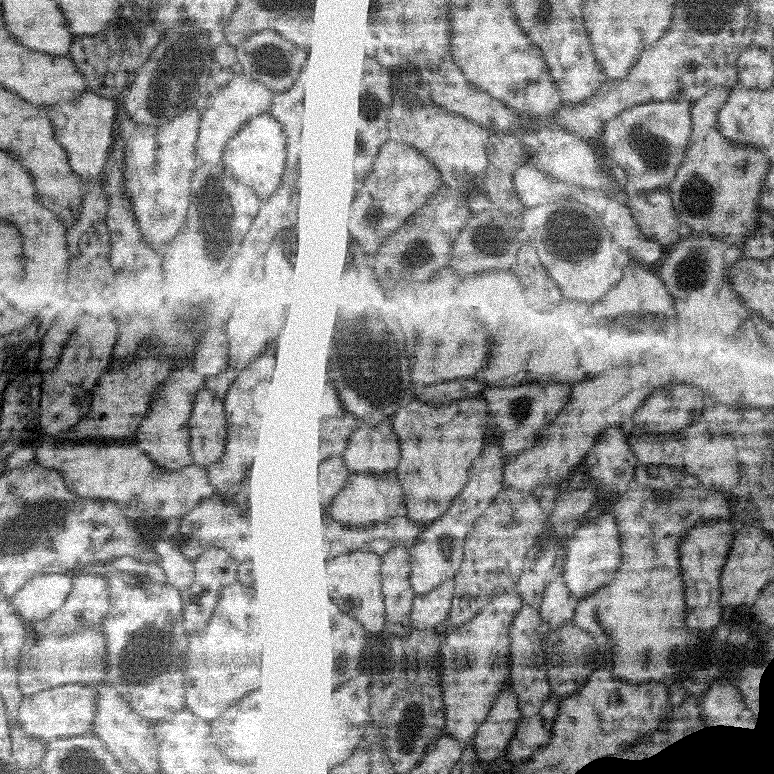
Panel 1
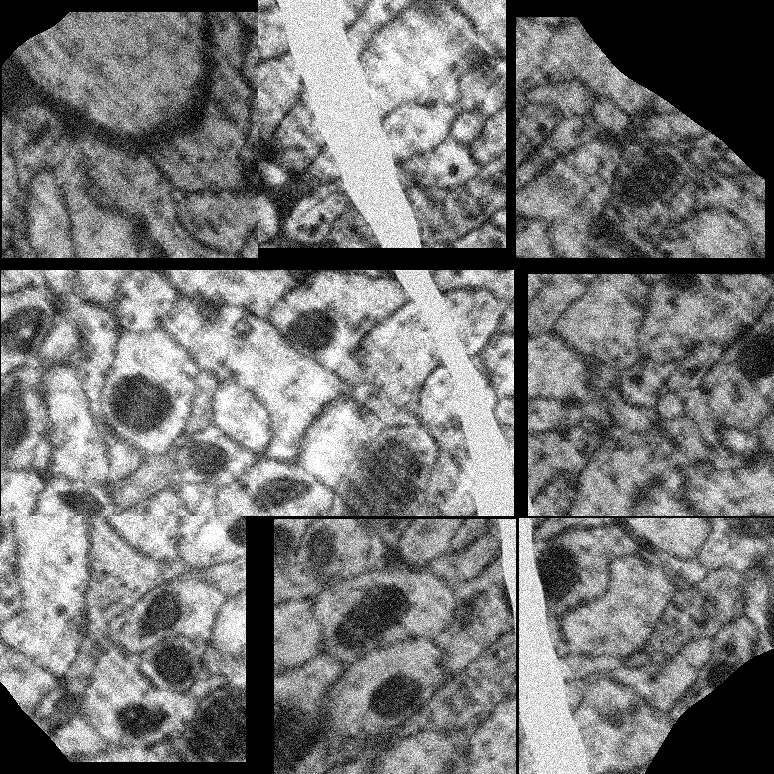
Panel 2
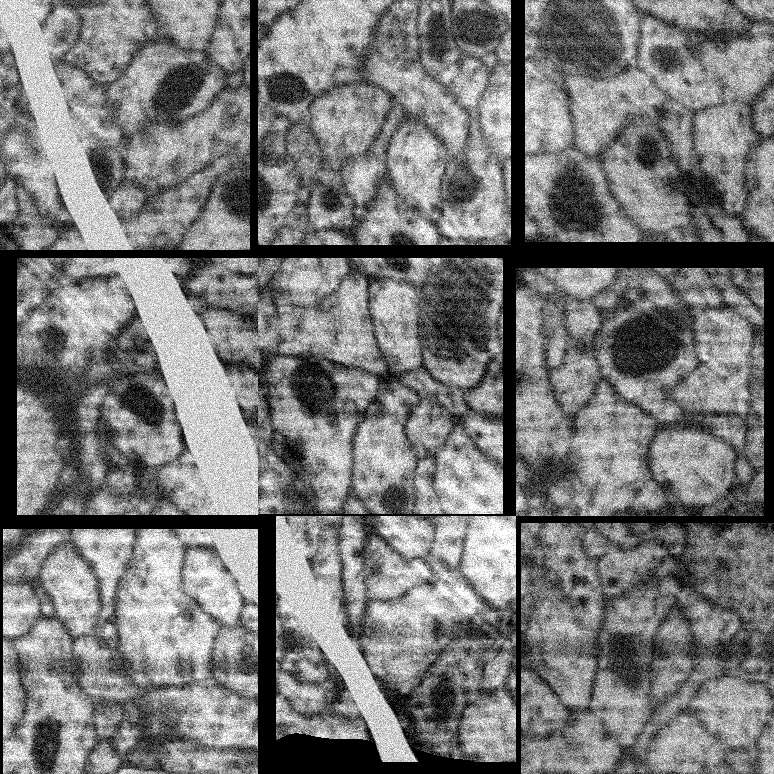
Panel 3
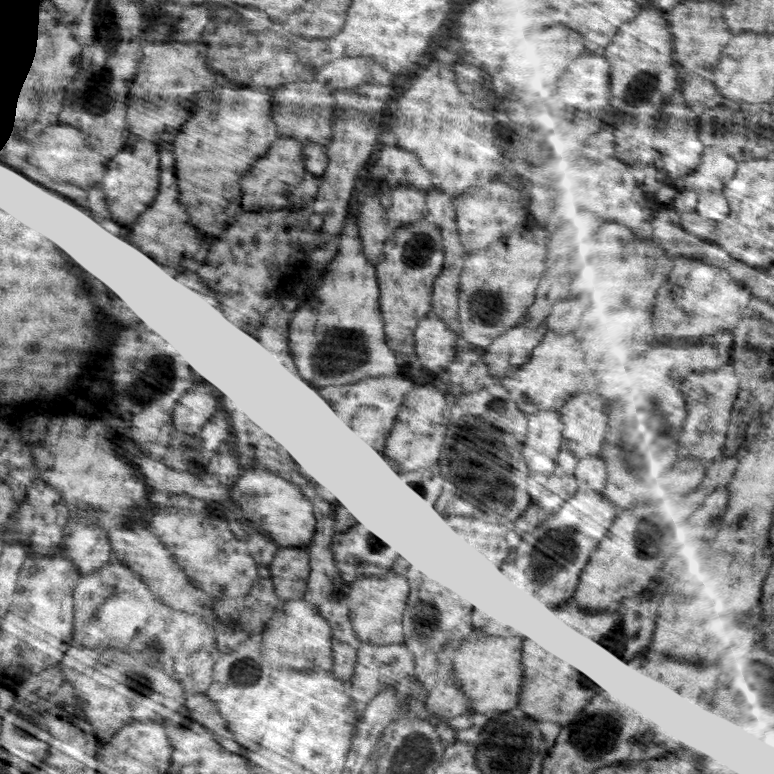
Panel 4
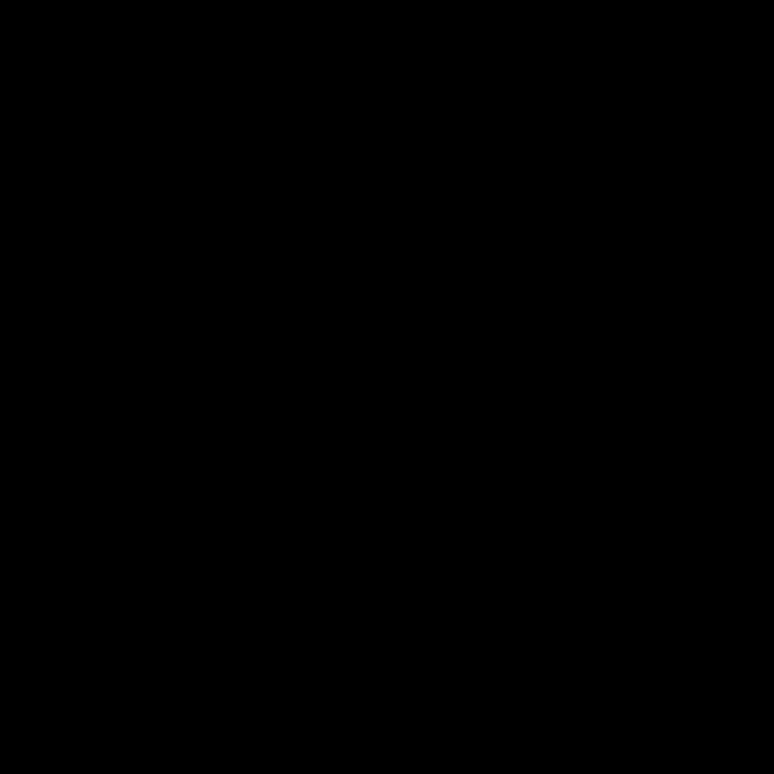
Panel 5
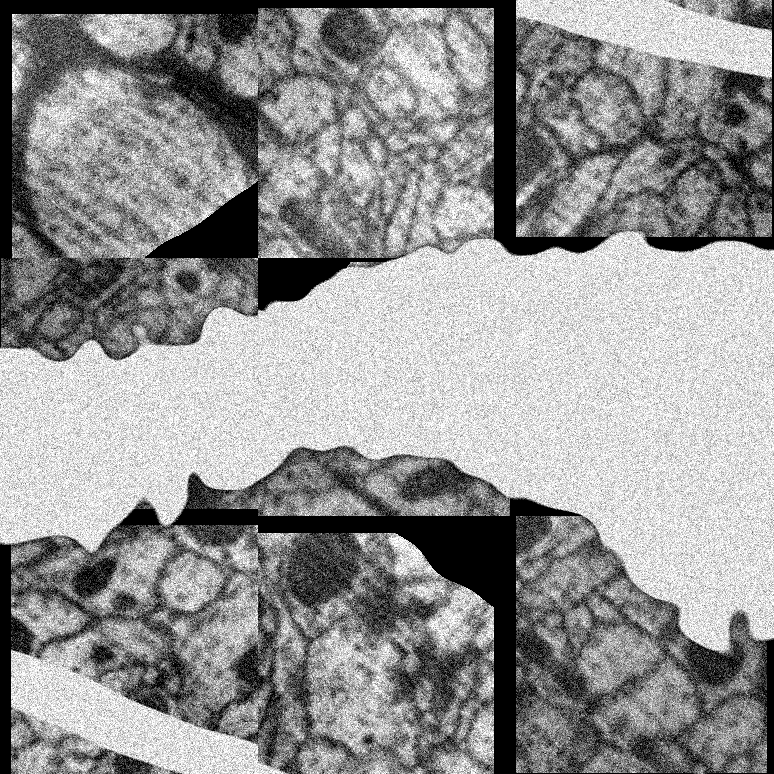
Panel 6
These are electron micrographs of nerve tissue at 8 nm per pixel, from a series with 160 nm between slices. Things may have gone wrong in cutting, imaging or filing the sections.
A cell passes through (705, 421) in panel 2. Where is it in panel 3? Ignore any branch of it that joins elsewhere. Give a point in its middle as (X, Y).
(621, 571)

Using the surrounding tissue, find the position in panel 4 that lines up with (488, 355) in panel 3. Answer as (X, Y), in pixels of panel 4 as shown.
(507, 410)

